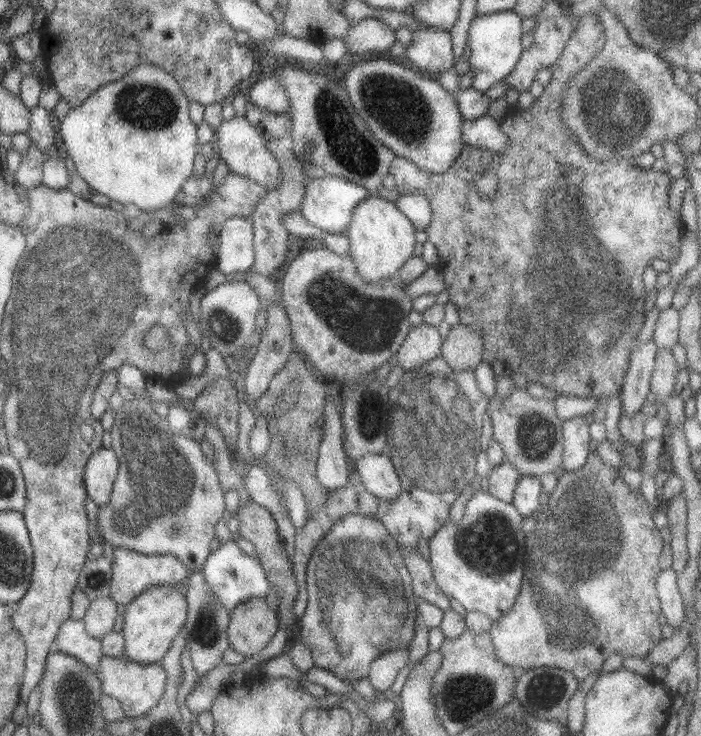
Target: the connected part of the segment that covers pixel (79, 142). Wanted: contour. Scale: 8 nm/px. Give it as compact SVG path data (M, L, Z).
M141 63L121 79L105 83L91 92L80 105L69 109L65 117L59 120L53 117L52 121L75 172L91 189L109 200L129 206L129 211L135 214L154 212L163 215L192 174L197 139L196 126L189 119L187 109L187 97L171 74L157 65Z

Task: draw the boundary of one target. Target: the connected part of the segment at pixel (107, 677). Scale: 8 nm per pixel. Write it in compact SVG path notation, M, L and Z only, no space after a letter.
M103 655L95 672L100 680L102 694L117 700L127 719L147 714L163 694L166 682L165 671L159 662L143 665L124 657L114 658Z

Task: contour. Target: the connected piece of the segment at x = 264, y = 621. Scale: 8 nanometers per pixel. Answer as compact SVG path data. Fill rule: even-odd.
M249 598L229 611L227 642L244 658L256 655L271 640L277 619L263 598Z

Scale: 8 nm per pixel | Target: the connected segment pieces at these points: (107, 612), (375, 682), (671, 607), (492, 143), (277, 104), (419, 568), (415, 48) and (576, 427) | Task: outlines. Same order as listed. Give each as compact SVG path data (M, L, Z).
M107 597L91 599L87 610L81 618L85 632L96 639L113 630L113 621L119 613L115 608L116 604Z
M395 649L381 653L370 662L366 679L376 694L380 695L383 690L391 686L397 672L402 671L406 665L410 665L408 649Z
M671 568L660 569L655 577L655 594L660 604L660 612L666 623L677 629L684 620L684 604L677 590L676 572Z
M485 114L471 120L461 121L461 140L465 145L469 145L490 153L501 153L509 138L501 132L499 122Z
M265 77L250 85L247 98L257 109L275 114L288 114L289 101L277 77Z
M400 548L402 563L410 576L410 586L414 598L423 600L442 610L445 614L450 610L449 598L445 596L433 581L430 564L418 552L409 552Z
M423 28L412 33L411 43L405 47L409 66L431 72L443 72L454 64L447 31Z
M574 417L562 422L562 454L560 468L576 471L586 462L590 454L587 417Z

